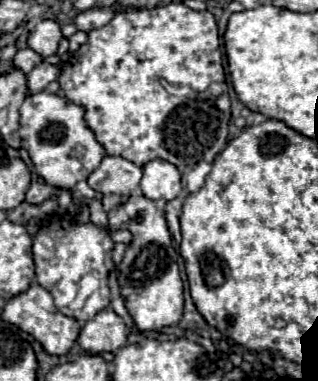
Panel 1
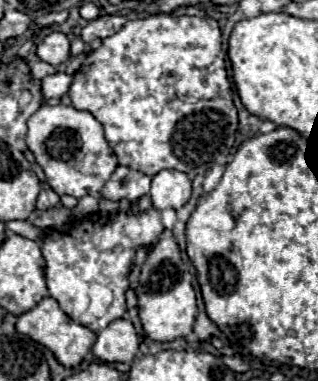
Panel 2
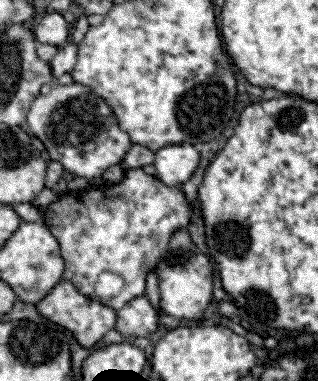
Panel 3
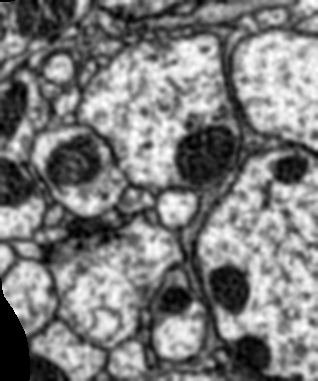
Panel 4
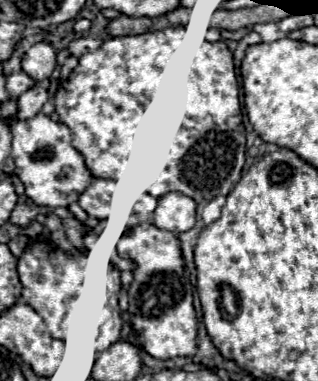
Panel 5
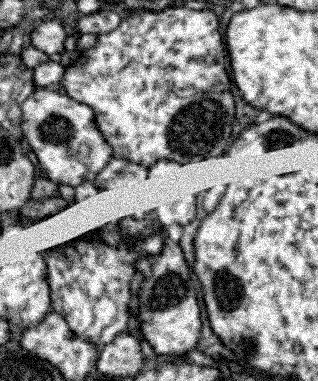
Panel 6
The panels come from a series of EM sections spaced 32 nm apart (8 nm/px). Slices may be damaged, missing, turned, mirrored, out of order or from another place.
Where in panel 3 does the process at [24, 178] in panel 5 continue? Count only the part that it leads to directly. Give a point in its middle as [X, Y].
[79, 129]

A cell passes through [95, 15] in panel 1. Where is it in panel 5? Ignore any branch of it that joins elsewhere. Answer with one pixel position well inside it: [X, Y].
[80, 46]

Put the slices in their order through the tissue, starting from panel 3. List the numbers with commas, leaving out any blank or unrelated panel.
3, 4, 2, 6, 1, 5

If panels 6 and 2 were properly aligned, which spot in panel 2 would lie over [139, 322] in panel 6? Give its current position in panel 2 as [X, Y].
[134, 308]

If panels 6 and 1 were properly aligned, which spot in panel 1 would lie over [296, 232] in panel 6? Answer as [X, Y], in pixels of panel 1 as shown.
[285, 220]

